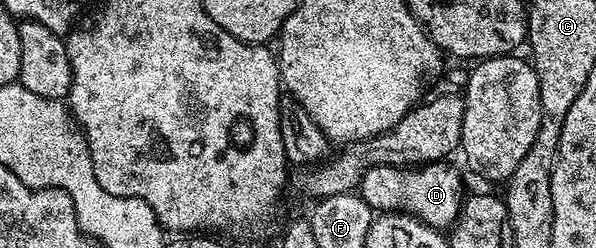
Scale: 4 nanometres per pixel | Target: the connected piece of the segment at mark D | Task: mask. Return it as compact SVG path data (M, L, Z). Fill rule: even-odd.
M448 161L430 162L416 168L375 166L361 175L359 193L374 212L412 214L433 230L448 231L461 210L461 178Z

